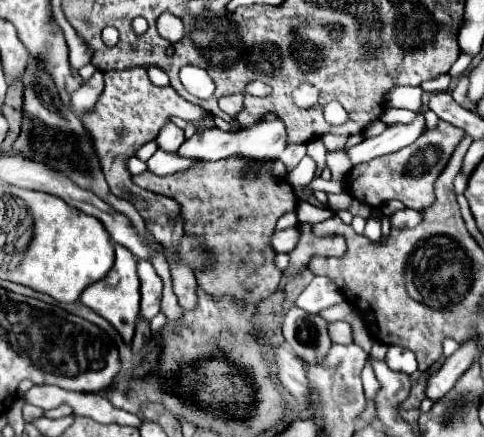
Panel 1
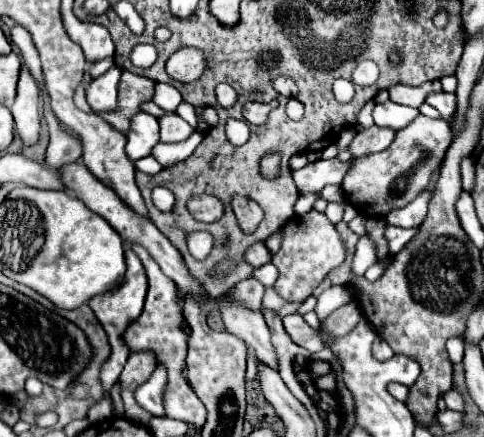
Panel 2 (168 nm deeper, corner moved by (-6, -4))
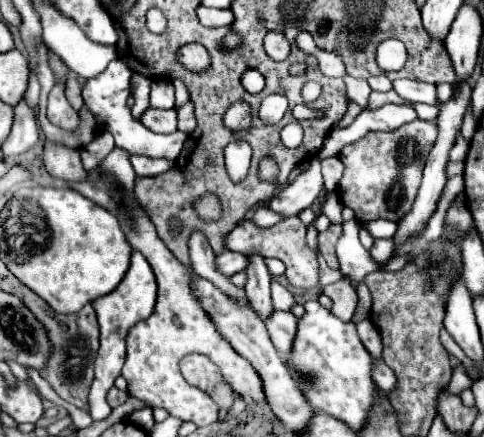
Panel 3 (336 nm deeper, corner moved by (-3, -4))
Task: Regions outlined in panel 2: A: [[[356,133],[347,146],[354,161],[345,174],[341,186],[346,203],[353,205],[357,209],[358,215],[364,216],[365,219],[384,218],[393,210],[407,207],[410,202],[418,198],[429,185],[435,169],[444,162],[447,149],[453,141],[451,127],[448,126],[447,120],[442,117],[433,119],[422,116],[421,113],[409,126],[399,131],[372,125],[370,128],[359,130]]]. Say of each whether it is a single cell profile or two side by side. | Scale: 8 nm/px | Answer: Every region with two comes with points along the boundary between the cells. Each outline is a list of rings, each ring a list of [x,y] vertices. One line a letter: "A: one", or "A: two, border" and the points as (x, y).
A: two, border (396, 131), (391, 141), (382, 149), (358, 155), (354, 158)

